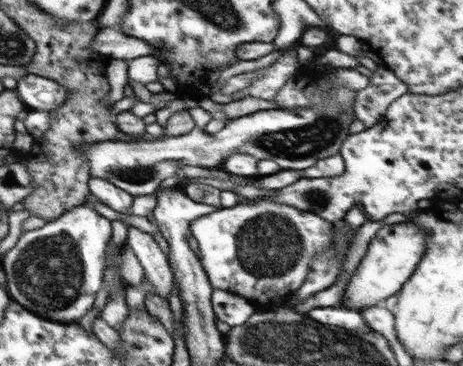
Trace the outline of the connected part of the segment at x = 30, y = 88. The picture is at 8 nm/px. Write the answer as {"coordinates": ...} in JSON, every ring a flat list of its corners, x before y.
{"coordinates":[[28,74,17,79,16,90,27,109,50,111,69,100,69,90,54,79]]}

